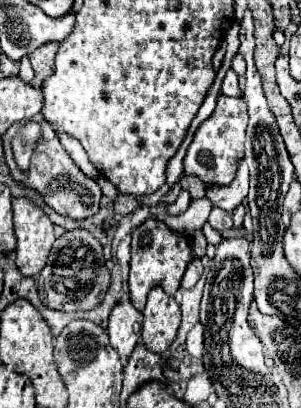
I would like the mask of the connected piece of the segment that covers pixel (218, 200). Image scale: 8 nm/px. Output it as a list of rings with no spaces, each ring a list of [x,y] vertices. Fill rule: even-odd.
[[[245,159],[239,161],[239,169],[231,185],[225,187],[207,187],[207,197],[215,207],[221,207],[225,211],[233,211],[237,205],[243,203],[249,191],[249,169]]]

